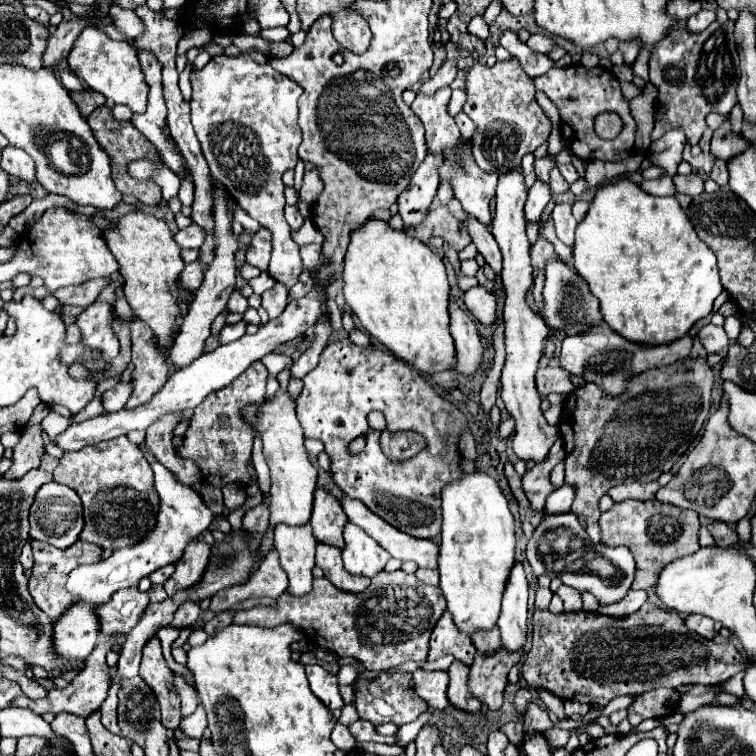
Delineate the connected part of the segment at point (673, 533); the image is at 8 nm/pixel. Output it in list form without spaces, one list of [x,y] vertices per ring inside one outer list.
[[[624,500],[614,504],[608,512],[602,512],[600,520],[600,536],[604,546],[626,546],[634,554],[636,560],[636,578],[632,588],[654,588],[660,572],[674,560],[684,558],[700,548],[698,544],[698,528],[700,518],[692,510],[684,510],[672,504],[662,504],[658,500],[638,502]]]

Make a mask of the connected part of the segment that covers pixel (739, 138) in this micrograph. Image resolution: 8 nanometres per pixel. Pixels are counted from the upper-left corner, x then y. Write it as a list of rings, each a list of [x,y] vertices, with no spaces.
[[[724,120],[724,124],[714,130],[714,138],[712,138],[712,154],[720,160],[730,160],[732,156],[744,152],[748,148],[748,140],[744,140],[742,134],[732,132],[730,120]]]

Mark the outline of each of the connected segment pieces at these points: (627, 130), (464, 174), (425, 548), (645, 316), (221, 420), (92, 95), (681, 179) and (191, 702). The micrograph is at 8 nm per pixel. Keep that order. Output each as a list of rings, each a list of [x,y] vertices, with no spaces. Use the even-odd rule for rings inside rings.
[[[568,66],[568,68],[552,68],[550,72],[534,78],[536,90],[542,90],[560,110],[562,114],[562,138],[564,144],[582,160],[608,160],[608,162],[622,162],[628,158],[628,154],[634,150],[636,142],[636,120],[630,114],[630,104],[620,92],[620,82],[610,70],[604,70],[600,66],[596,68],[584,68]],[[600,112],[618,112],[618,116],[624,122],[622,132],[614,140],[602,140],[594,132],[594,116]]]
[[[442,88],[436,96],[428,98],[428,96],[416,96],[416,100],[412,102],[412,112],[420,118],[420,122],[426,128],[426,144],[428,144],[428,152],[434,156],[442,158],[442,166],[438,168],[438,176],[440,182],[448,182],[454,190],[454,198],[460,200],[462,208],[474,216],[476,220],[480,220],[482,224],[490,224],[492,216],[490,216],[490,200],[496,192],[496,184],[498,184],[498,176],[496,174],[488,174],[482,172],[476,162],[472,160],[472,144],[468,140],[462,140],[462,134],[454,122],[454,118],[448,114],[448,102],[450,102],[450,88]]]
[[[344,498],[342,508],[344,508],[348,520],[352,520],[356,526],[364,528],[364,532],[368,532],[394,558],[412,560],[418,564],[418,568],[430,568],[430,570],[438,568],[440,548],[436,542],[424,540],[424,538],[414,538],[414,536],[408,536],[408,534],[396,530],[386,520],[382,520],[380,516],[370,512],[360,500]]]
[[[628,178],[606,184],[596,192],[584,220],[576,226],[574,268],[600,300],[604,320],[624,338],[640,344],[668,344],[684,336],[696,320],[712,312],[714,300],[724,292],[718,260],[708,244],[696,236],[680,202],[674,196],[652,196]]]
[[[256,362],[244,374],[240,374],[240,378],[236,378],[230,386],[222,388],[220,394],[218,392],[212,394],[208,400],[204,400],[198,406],[198,410],[194,410],[194,416],[190,418],[190,428],[184,436],[184,444],[176,452],[182,458],[192,458],[200,466],[204,480],[208,484],[222,488],[230,482],[240,482],[240,484],[250,482],[246,464],[252,454],[254,426],[242,416],[242,410],[248,406],[264,404],[266,380],[268,380],[268,372],[264,364]]]
[[[84,90],[84,92],[72,92],[74,96],[74,102],[78,104],[78,110],[80,110],[80,116],[82,118],[88,118],[98,106],[104,104],[104,98],[92,90]]]
[[[688,174],[688,176],[674,176],[674,184],[676,190],[680,194],[688,194],[688,196],[698,196],[704,192],[704,180],[698,174]]]
[[[174,674],[174,688],[176,688],[176,692],[178,692],[180,700],[182,700],[182,718],[186,718],[192,712],[196,712],[196,708],[198,708],[198,696],[196,696],[194,688],[186,682],[184,676]]]

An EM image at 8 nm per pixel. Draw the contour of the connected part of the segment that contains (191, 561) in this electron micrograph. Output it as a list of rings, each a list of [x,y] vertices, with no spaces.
[[[200,538],[190,540],[180,560],[174,562],[174,574],[164,582],[166,594],[174,596],[174,592],[178,590],[194,586],[206,568],[208,556],[210,556],[210,546],[204,540]]]

